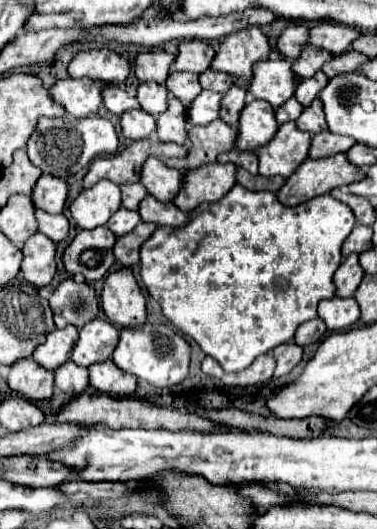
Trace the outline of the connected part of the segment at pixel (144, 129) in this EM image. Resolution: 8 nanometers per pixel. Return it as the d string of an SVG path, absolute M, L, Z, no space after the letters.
M131 110L127 114L121 114L121 130L125 138L141 140L149 138L155 132L155 116L143 112L143 110Z

